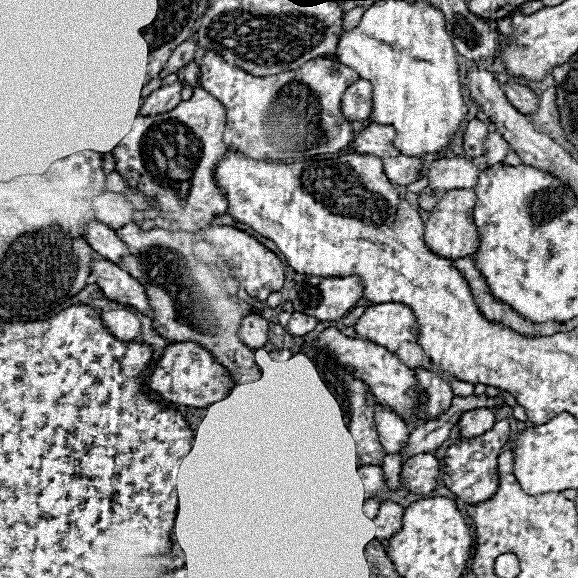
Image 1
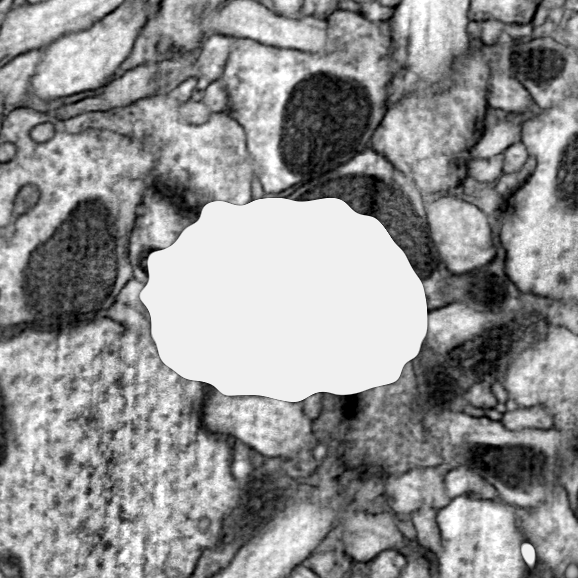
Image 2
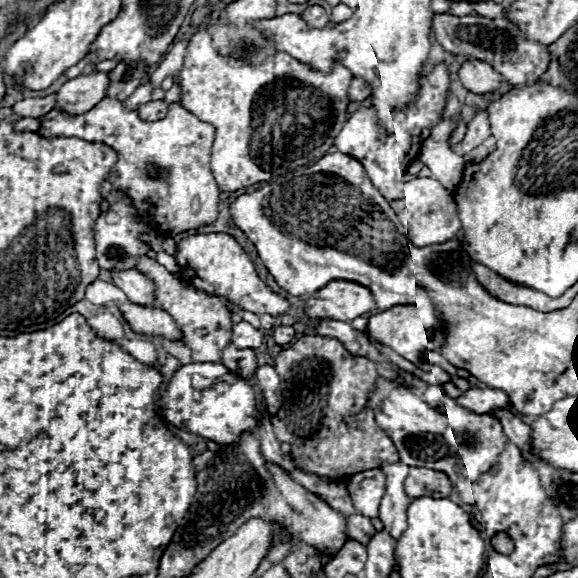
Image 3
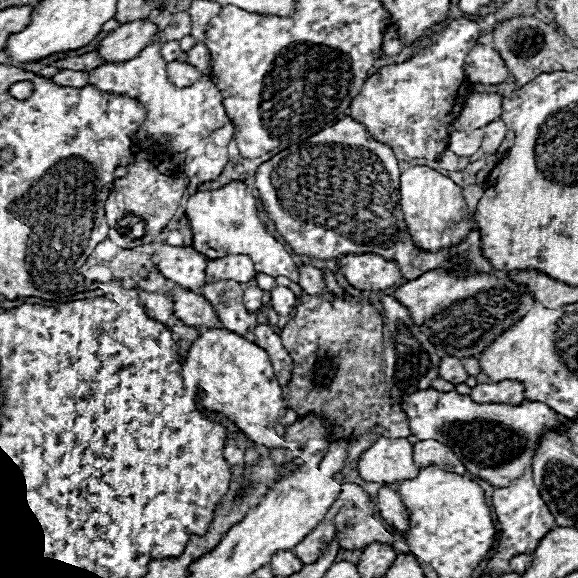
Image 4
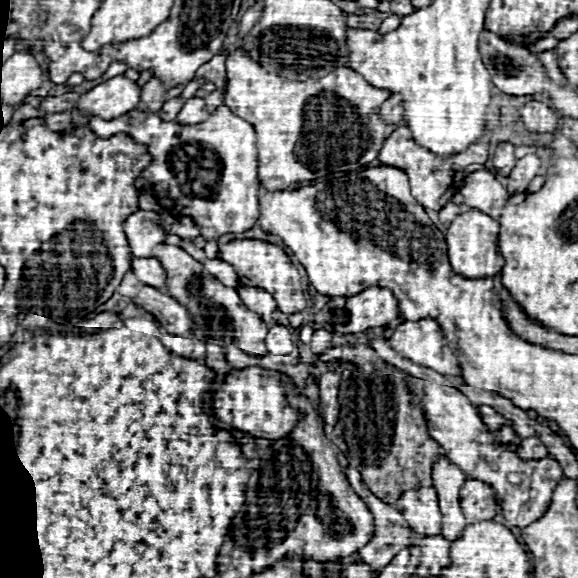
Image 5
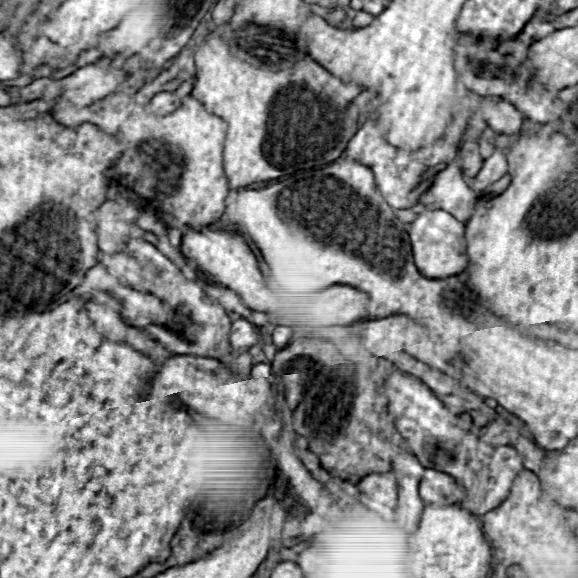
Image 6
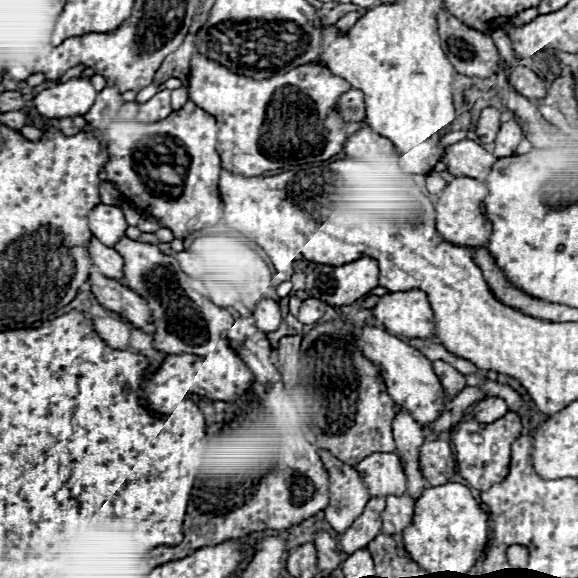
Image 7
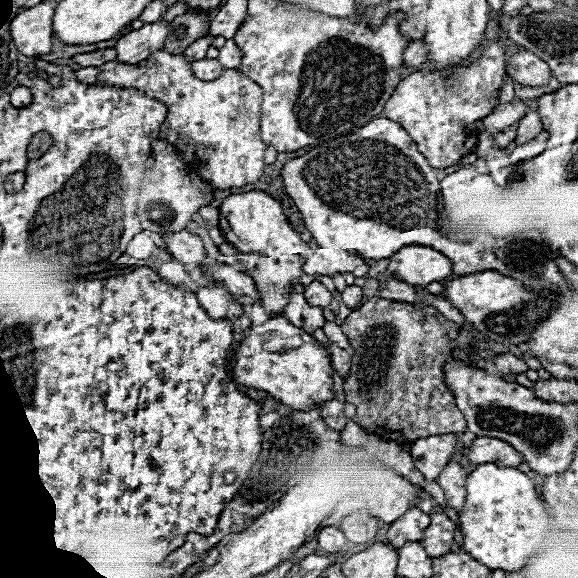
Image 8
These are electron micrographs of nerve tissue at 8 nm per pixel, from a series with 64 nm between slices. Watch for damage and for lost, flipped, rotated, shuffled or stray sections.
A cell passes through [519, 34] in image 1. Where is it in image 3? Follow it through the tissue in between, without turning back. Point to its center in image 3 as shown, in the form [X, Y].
[545, 13]

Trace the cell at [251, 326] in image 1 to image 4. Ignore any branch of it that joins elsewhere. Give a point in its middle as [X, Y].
[253, 297]

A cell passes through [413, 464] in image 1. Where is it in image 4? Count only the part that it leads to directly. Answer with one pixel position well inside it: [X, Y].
[430, 452]

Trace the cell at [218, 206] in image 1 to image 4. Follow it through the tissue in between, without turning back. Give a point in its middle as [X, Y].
[191, 122]

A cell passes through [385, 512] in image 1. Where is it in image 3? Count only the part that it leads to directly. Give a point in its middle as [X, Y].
[381, 549]

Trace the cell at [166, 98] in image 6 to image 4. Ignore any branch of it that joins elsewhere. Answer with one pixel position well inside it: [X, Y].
[181, 74]

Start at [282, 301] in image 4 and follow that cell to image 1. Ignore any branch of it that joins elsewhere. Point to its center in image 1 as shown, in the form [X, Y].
[301, 324]

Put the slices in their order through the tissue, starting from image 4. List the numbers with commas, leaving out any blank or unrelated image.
4, 2, 8, 3, 6, 5, 7, 1

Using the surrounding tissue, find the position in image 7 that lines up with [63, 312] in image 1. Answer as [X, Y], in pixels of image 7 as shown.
[53, 323]

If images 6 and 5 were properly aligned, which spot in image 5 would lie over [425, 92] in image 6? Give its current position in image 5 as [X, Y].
[458, 91]

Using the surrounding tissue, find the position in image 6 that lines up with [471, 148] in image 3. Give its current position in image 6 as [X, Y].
[486, 183]

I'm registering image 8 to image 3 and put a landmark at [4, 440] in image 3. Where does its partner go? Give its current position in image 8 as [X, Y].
[69, 389]

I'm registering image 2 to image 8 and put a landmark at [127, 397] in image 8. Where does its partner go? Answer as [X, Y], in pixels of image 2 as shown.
[96, 450]

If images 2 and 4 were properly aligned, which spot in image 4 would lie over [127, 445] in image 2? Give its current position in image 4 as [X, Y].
[119, 425]

